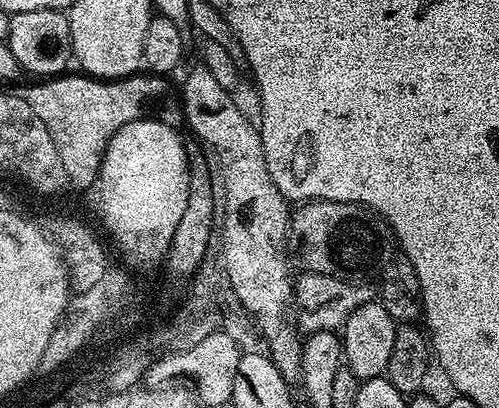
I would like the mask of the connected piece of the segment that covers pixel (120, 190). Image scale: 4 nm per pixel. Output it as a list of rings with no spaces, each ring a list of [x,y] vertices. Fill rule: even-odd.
[[[137,119],[124,125],[108,142],[97,178],[86,191],[85,197],[98,220],[116,248],[125,254],[123,262],[128,269],[148,269],[155,264],[187,208],[187,197],[190,196],[189,159],[184,139],[180,138],[178,132],[176,127],[167,125],[162,119]]]

